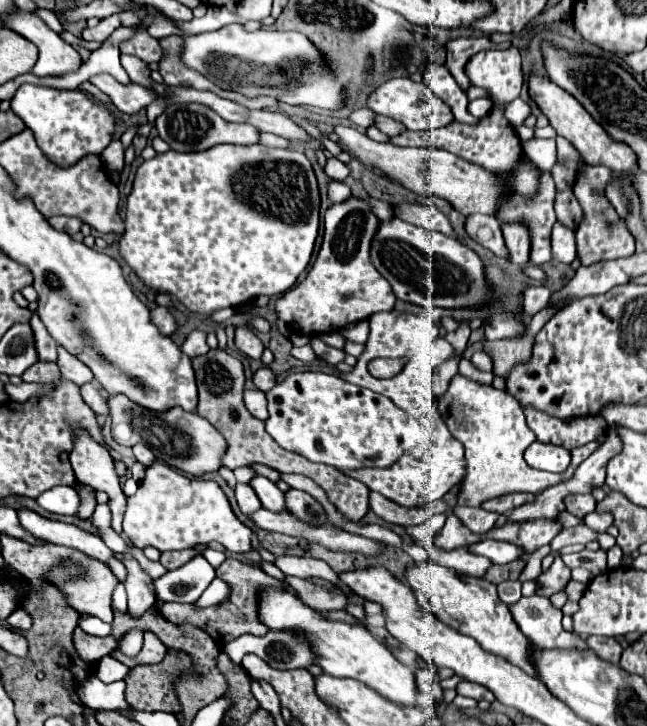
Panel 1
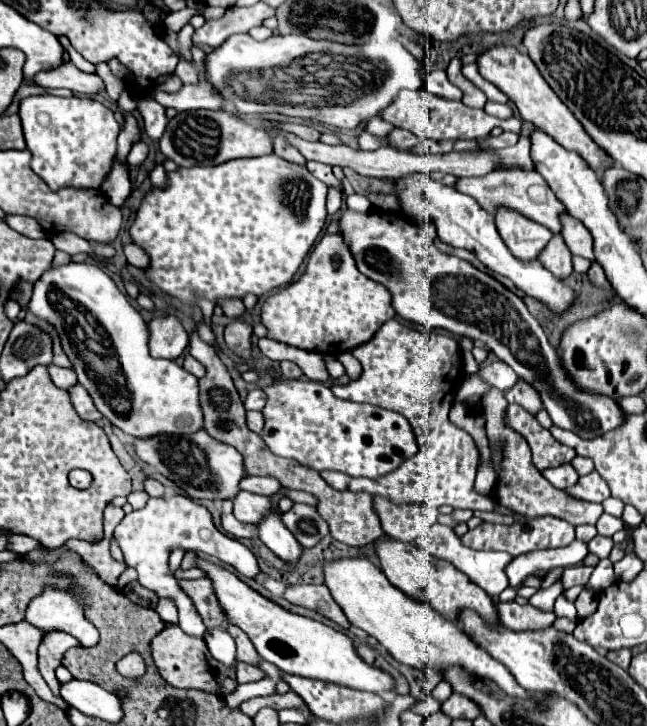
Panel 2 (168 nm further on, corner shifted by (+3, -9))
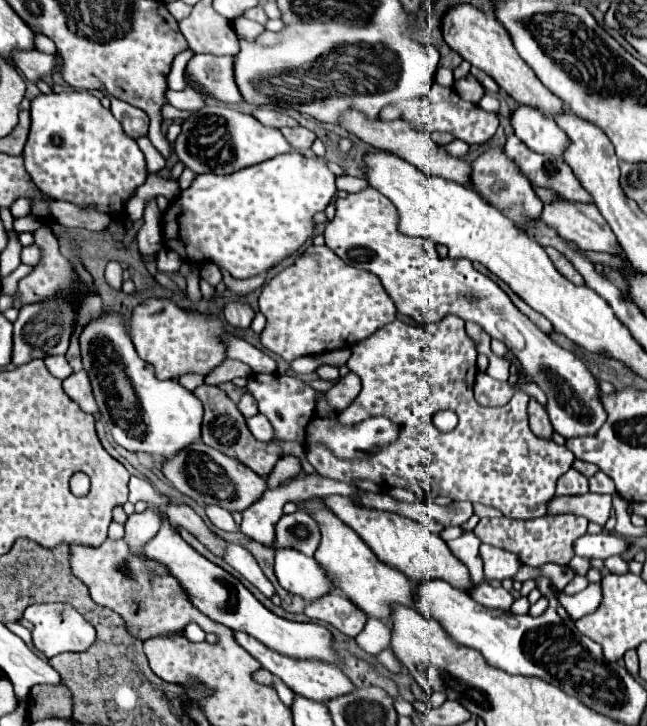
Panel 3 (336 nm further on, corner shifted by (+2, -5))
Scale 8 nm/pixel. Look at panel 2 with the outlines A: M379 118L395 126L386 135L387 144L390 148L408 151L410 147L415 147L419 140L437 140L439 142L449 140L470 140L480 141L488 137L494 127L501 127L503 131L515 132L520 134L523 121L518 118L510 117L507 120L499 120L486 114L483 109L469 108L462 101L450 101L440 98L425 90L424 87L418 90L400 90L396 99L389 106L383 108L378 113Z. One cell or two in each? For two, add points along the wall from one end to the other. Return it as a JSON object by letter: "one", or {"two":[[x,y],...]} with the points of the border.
{"A":{"two":[[395,127],[407,129],[419,139]]}}

